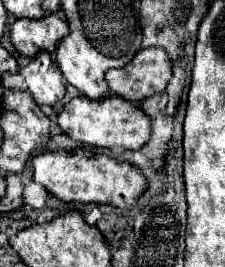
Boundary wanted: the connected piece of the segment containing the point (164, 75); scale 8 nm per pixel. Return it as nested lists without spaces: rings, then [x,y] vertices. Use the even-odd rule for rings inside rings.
[[[158,46],[140,50],[126,68],[114,68],[106,72],[112,94],[118,94],[132,102],[142,102],[152,94],[164,92],[170,78],[172,62],[166,50]]]

